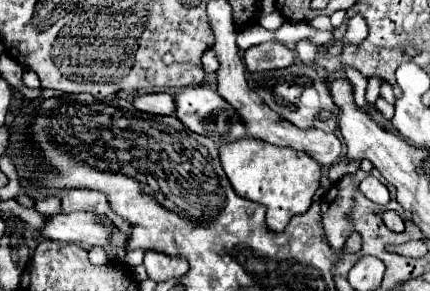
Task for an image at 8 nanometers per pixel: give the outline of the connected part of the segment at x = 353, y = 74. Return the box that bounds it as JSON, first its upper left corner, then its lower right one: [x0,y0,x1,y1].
[342,65,368,107]

